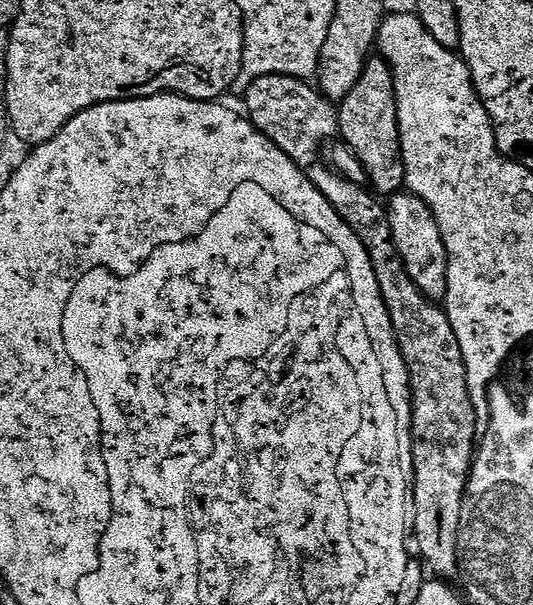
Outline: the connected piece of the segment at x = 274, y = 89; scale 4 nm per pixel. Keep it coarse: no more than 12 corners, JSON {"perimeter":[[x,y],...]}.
{"perimeter":[[270,75],[242,102],[296,165],[336,137],[335,104],[307,80]]}

